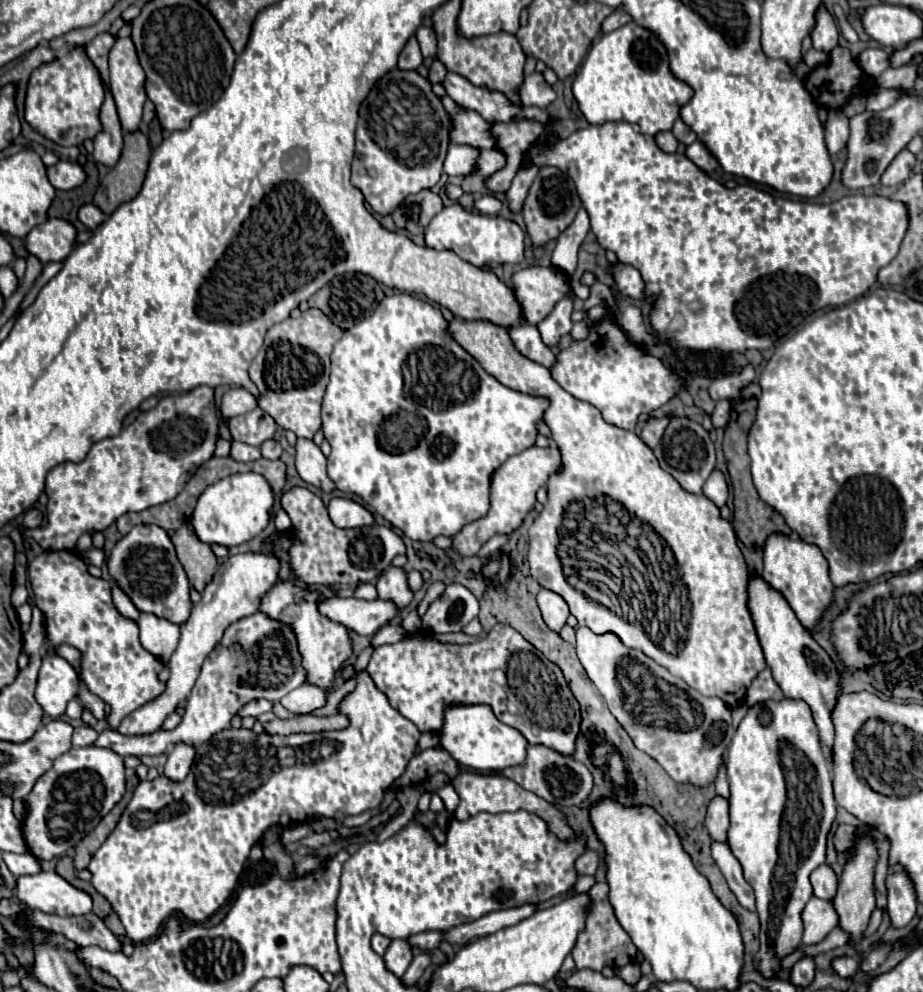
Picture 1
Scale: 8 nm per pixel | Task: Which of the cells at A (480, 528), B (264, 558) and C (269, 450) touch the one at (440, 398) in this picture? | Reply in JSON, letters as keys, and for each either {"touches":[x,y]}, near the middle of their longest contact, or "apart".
{"A":{"touches":[489,489]},"B":"apart","C":"apart"}

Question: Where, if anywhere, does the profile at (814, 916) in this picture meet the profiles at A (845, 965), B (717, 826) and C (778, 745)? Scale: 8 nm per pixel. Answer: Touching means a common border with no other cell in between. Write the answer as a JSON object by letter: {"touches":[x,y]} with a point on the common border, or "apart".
{"A":"apart","B":"apart","C":{"touches":[802,919]}}

